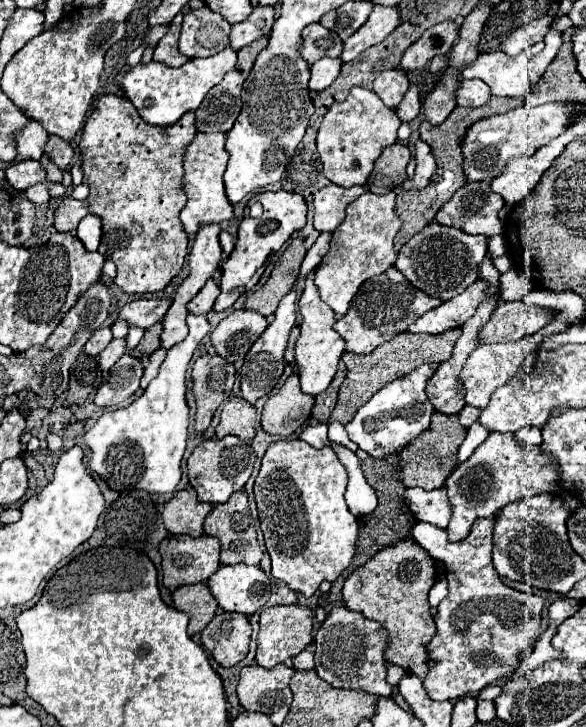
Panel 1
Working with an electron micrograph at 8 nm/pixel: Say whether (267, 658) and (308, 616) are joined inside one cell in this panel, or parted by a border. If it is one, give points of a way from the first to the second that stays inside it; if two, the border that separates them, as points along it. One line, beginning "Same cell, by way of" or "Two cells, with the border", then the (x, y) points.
Same cell, by way of (265, 648)

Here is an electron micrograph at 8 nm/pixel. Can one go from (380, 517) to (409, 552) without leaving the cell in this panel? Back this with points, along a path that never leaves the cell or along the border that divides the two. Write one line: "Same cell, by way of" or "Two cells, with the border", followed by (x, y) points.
Two cells, with the border (343, 597), (346, 579), (354, 571), (357, 571), (362, 565), (370, 561), (378, 551), (394, 546), (400, 541), (408, 540), (415, 542)

